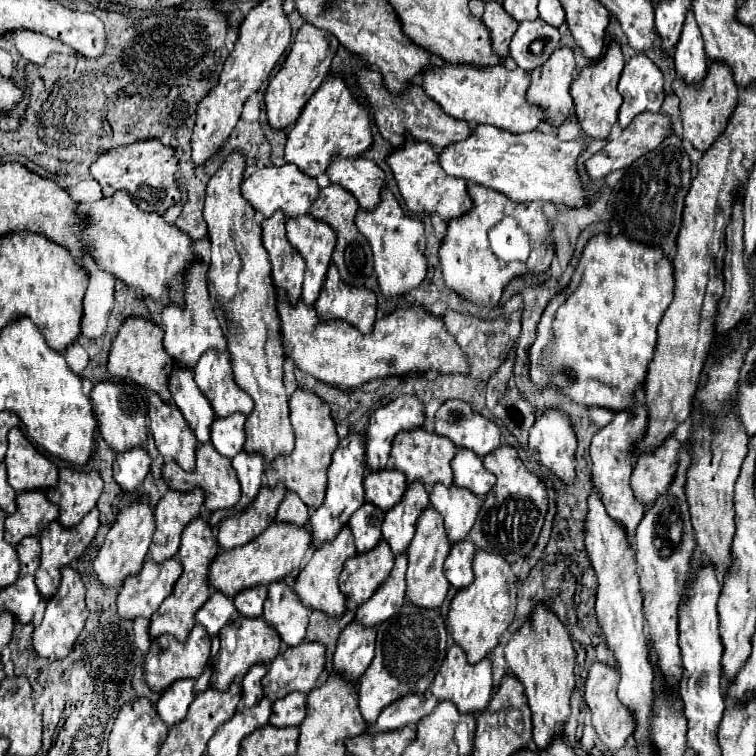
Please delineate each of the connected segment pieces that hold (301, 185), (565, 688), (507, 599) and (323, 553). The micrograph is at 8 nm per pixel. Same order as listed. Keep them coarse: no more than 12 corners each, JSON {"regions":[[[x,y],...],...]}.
{"regions":[[[291,163],[255,171],[241,185],[267,219],[305,215],[319,195],[315,177]],[[539,605],[505,647],[525,687],[533,741],[547,747],[571,715],[575,651]],[[477,551],[475,581],[447,615],[469,663],[511,625],[517,577],[501,555]],[[351,529],[321,543],[293,591],[309,609],[345,613],[337,577],[355,557]]]}

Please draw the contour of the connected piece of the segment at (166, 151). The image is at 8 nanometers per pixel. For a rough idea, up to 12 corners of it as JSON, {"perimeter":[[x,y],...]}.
{"perimeter":[[135,141],[99,155],[103,195],[163,215],[179,203],[173,147]]}

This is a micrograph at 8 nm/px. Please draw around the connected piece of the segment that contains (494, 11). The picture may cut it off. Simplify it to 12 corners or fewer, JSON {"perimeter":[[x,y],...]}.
{"perimeter":[[499,3],[485,5],[483,23],[493,49],[509,55],[519,23]]}

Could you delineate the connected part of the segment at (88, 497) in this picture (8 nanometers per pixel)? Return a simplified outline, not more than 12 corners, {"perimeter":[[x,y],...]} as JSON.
{"perimeter":[[59,471],[47,499],[61,527],[75,527],[97,503],[97,471]]}

